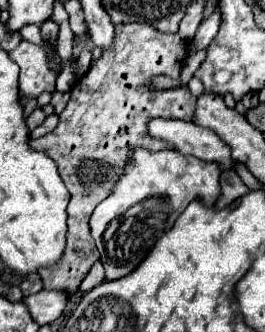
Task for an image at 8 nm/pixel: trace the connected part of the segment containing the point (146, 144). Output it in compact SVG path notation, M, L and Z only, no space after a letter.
M145 23L117 25L113 47L101 53L71 89L71 99L59 115L57 129L39 139L29 139L31 149L43 151L57 163L59 175L71 193L71 203L67 207L67 247L63 259L53 269L39 271L43 289L57 289L69 295L79 289L91 265L99 259L89 231L89 215L95 211L97 203L113 191L117 179L125 173L135 147L147 151L169 149L167 143L161 143L147 133L147 121L151 117L191 121L195 97L189 89L151 89L145 85L147 79L157 73L179 79L183 57L185 43L175 33L161 33Z

